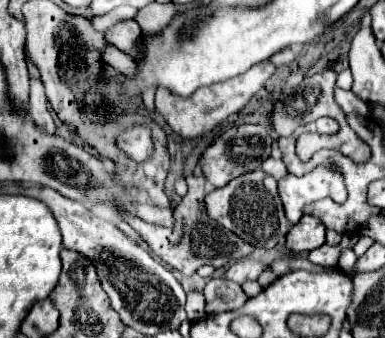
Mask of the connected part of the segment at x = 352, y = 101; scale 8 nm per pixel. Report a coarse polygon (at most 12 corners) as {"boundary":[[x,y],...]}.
{"boundary":[[334,89],[334,99],[344,113],[368,115],[368,105],[352,91]]}

